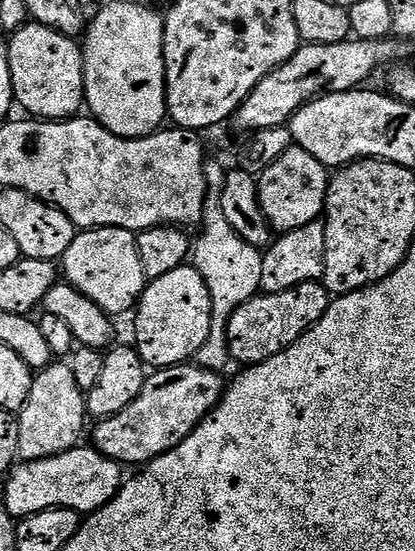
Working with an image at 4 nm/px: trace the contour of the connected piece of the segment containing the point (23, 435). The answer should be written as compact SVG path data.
M51 361L50 365L37 371L32 392L28 392L28 400L16 414L20 428L19 459L23 462L44 460L79 445L83 441L82 429L88 423L86 396L87 391L76 384L76 376L72 376L72 368L65 361Z

